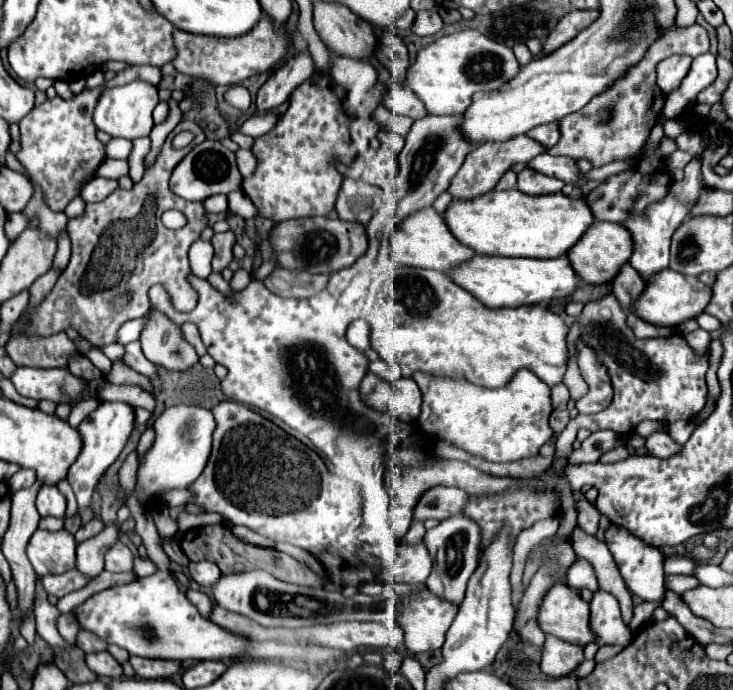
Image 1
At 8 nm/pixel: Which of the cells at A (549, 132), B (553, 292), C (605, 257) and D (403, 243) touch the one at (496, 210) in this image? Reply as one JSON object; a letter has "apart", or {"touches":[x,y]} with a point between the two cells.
{"A":"apart","B":{"touches":[519,256]},"C":{"touches":[580,236]},"D":{"touches":[454,235]}}

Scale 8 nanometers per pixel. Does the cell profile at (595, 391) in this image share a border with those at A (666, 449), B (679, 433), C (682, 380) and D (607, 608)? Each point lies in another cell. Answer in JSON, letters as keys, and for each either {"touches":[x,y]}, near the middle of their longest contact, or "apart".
{"A":"apart","B":"apart","C":{"touches":[609,376]},"D":"apart"}

